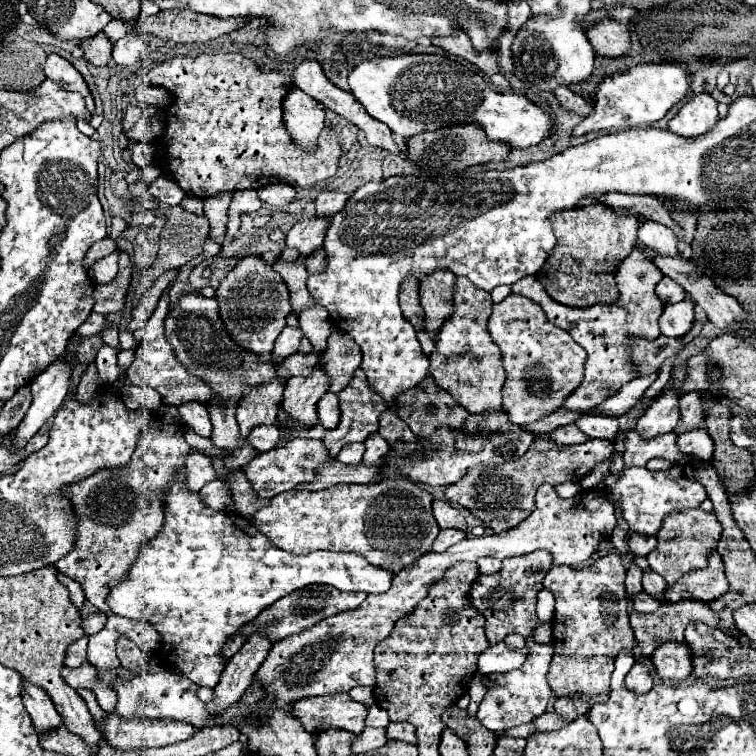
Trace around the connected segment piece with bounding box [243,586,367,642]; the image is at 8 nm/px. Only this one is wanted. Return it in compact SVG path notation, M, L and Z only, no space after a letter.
M305 586L299 590L293 590L285 598L277 600L277 604L269 606L265 612L261 612L261 616L257 616L251 624L243 626L243 632L245 632L245 636L251 636L255 630L261 628L265 636L269 636L273 642L277 642L277 640L283 640L291 634L297 634L301 630L311 628L313 624L317 624L323 618L339 614L347 608L357 608L365 598L367 598L365 592L341 592L333 586Z

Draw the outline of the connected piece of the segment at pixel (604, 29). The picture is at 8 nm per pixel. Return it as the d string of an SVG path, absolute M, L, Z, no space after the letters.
M603 18L589 26L587 38L599 56L617 58L629 50L629 30L613 18Z

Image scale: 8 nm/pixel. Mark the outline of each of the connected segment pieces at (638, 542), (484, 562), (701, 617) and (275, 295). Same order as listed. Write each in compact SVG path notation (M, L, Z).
M637 532L629 536L629 548L635 556L647 556L655 548L655 544L655 536L637 536Z
M481 558L477 560L477 564L479 564L481 574L495 574L501 570L501 560L497 558Z
M681 600L681 602L675 602L675 604L661 604L655 612L651 614L639 614L639 612L633 612L631 616L631 628L635 632L635 640L637 640L637 646L641 650L643 656L651 656L653 650L663 644L663 642L669 642L669 640L683 640L683 630L685 626L691 622L691 620L699 620L703 624L711 624L711 626L719 626L723 628L725 634L731 632L731 628L735 626L733 624L733 612L729 612L729 608L723 608L721 612L713 612L707 602L699 602L699 600Z
M245 256L239 260L237 268L221 278L221 284L215 292L219 302L219 316L231 336L241 348L257 354L261 362L271 360L273 342L287 326L287 316L293 312L289 302L289 290L285 280L273 270L273 266L259 256Z

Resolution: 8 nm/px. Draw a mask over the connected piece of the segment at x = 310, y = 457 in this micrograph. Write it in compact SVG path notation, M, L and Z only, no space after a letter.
M291 438L285 446L273 448L269 452L261 452L251 464L247 466L247 478L253 484L259 498L273 498L285 490L293 490L297 484L307 484L315 480L315 472L325 466L325 462L333 462L323 446L323 440L309 440L309 438Z

